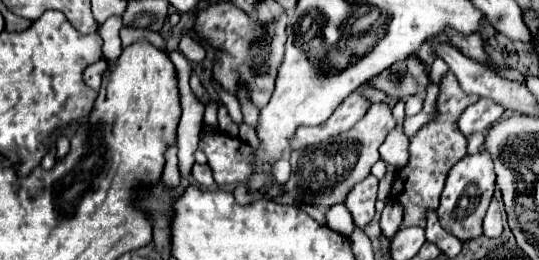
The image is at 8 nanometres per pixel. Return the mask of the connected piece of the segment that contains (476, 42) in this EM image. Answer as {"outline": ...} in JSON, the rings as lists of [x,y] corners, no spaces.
{"outline":[[[449,31],[447,37],[459,47],[459,51],[461,51],[463,55],[467,55],[467,57],[471,57],[471,59],[477,59],[477,61],[489,65],[489,57],[487,57],[487,53],[485,53],[485,49],[483,49],[483,39],[481,39],[481,37],[477,37],[477,35],[463,37],[463,35],[457,35],[455,31]]]}

